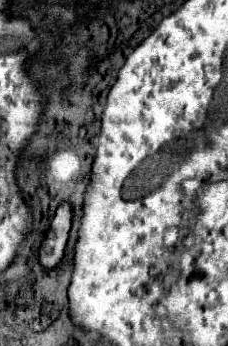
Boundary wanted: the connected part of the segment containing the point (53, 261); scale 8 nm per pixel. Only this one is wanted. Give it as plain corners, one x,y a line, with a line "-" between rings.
62,203
50,223
50,229
40,245
40,265
44,271
56,269
64,255
64,247
68,241
68,231
72,225
72,209
68,203

